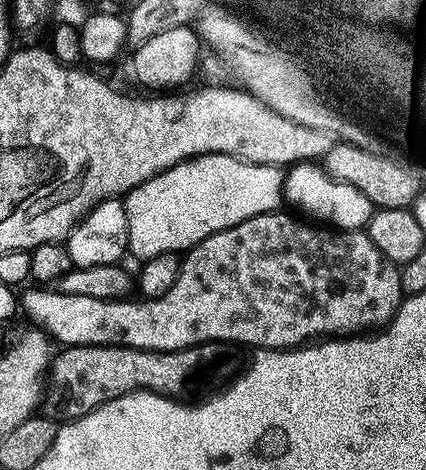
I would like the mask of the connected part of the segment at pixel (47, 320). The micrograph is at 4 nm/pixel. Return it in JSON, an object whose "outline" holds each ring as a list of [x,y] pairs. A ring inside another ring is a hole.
{"outline":[[[277,209],[206,237],[181,258],[177,280],[157,299],[130,303],[126,297],[71,296],[44,285],[28,285],[19,292],[18,307],[28,314],[29,324],[45,331],[53,340],[64,339],[64,347],[102,345],[143,351],[185,351],[203,343],[245,343],[251,349],[295,349],[324,336],[351,337],[383,328],[395,317],[404,295],[397,264],[386,259],[363,230],[329,229],[300,219]]]}

